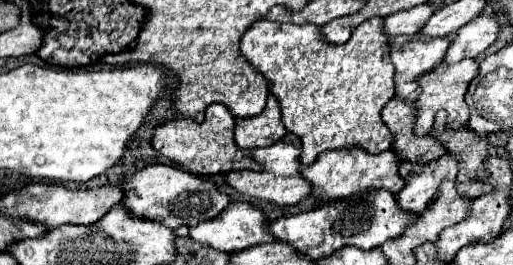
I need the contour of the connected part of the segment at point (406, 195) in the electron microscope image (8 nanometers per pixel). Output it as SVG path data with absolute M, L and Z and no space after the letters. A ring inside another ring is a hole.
M449 153L441 159L435 159L433 163L413 163L409 173L415 177L407 177L405 189L397 193L397 203L407 211L425 211L433 203L443 179L455 181L457 171L459 161Z

